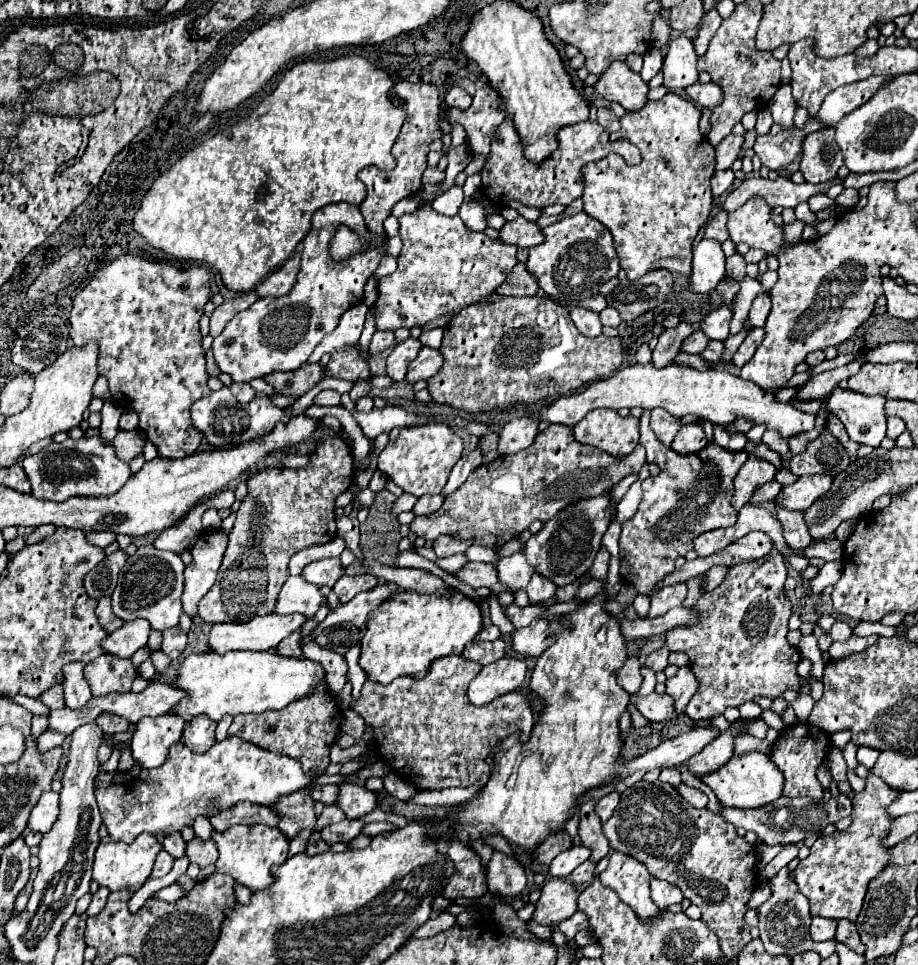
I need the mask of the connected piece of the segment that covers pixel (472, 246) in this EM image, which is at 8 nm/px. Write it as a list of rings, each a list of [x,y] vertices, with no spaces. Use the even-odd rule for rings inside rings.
[[[420,206],[416,212],[400,216],[398,222],[400,222],[402,252],[400,252],[400,256],[398,256],[398,268],[396,268],[396,272],[392,272],[390,276],[378,280],[378,300],[376,300],[376,328],[378,328],[378,330],[398,330],[398,328],[424,326],[426,322],[430,322],[430,320],[434,320],[434,318],[438,318],[438,316],[444,316],[444,314],[448,314],[448,312],[458,312],[460,308],[464,308],[464,306],[468,306],[468,304],[476,304],[476,302],[480,302],[482,298],[486,298],[488,294],[492,294],[492,292],[504,282],[504,278],[508,276],[508,272],[512,272],[512,268],[514,268],[516,262],[518,262],[518,260],[516,260],[516,248],[506,246],[506,244],[500,244],[500,242],[488,238],[488,236],[482,234],[482,232],[472,232],[470,228],[464,226],[464,222],[462,222],[458,216],[442,216],[442,214],[434,212],[432,206]],[[456,242],[458,242],[458,244],[464,242],[464,246],[462,246],[462,248],[456,248]]]

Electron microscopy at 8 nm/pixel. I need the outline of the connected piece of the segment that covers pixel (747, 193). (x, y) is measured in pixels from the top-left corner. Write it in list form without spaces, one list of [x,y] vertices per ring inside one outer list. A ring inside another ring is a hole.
[[[746,178],[736,190],[732,190],[728,194],[722,208],[726,212],[732,212],[732,210],[744,206],[744,202],[748,198],[752,198],[752,196],[764,198],[770,208],[776,208],[776,206],[796,208],[800,202],[806,202],[808,198],[812,198],[816,194],[824,194],[830,186],[840,184],[840,182],[842,180],[836,178],[832,182],[824,182],[824,184],[820,184],[816,188],[816,186],[806,184],[806,182],[794,184],[792,180],[786,180],[786,178],[776,178],[776,180],[770,180],[770,178]]]

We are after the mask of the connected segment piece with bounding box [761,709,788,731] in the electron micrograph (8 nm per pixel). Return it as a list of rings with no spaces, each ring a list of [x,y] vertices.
[[[770,709],[764,710],[761,714],[761,718],[764,720],[764,722],[766,722],[766,724],[768,724],[768,726],[771,726],[777,731],[782,731],[788,727],[788,725],[784,723],[782,719],[777,719],[777,715]]]

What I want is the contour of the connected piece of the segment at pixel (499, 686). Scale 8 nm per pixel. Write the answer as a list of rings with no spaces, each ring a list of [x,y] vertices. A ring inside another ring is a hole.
[[[500,658],[480,670],[468,686],[468,698],[474,706],[492,702],[494,698],[514,692],[526,678],[526,664],[518,658]]]

